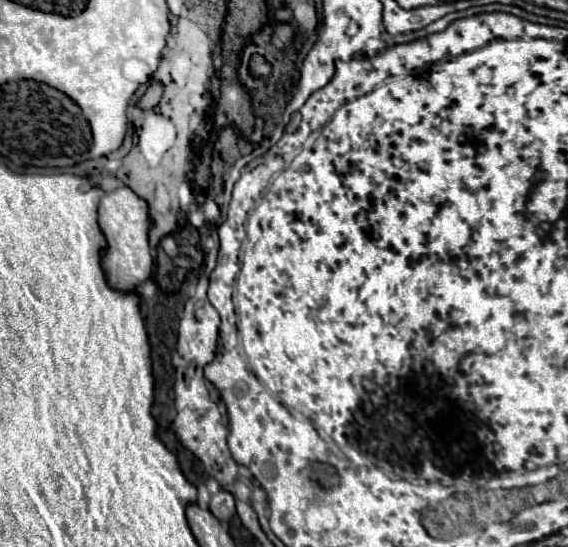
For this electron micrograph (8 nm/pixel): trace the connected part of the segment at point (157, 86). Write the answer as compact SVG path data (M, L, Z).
M152 81L152 83L150 83L150 87L148 87L148 91L146 91L146 95L138 101L138 107L142 107L142 109L154 109L154 107L160 103L162 93L164 93L162 83Z

